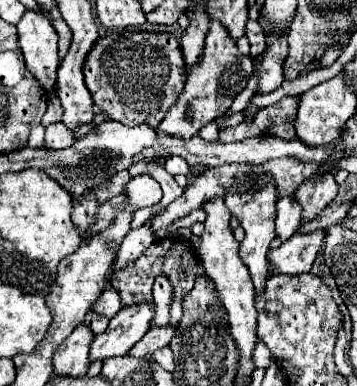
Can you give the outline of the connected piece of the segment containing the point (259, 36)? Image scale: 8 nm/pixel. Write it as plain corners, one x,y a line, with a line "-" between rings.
249,19
249,21
247,21
247,33
245,33
245,35
247,35
249,43
251,43
251,55
257,57
257,55
267,47
267,43
265,43
265,35
263,35
259,23

